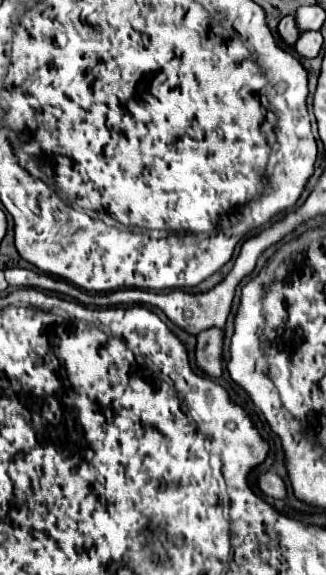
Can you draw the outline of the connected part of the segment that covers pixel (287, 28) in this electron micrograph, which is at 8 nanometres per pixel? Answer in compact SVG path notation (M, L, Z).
M285 16L285 18L279 22L277 32L279 32L281 40L283 40L287 46L293 46L293 44L297 42L297 38L299 38L299 30L297 30L297 26L295 26L295 18L293 18L293 16Z

